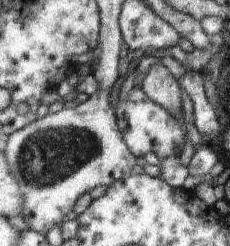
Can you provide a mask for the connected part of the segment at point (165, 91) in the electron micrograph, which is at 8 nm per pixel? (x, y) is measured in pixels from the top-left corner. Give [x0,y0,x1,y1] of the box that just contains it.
[141,62,183,117]

